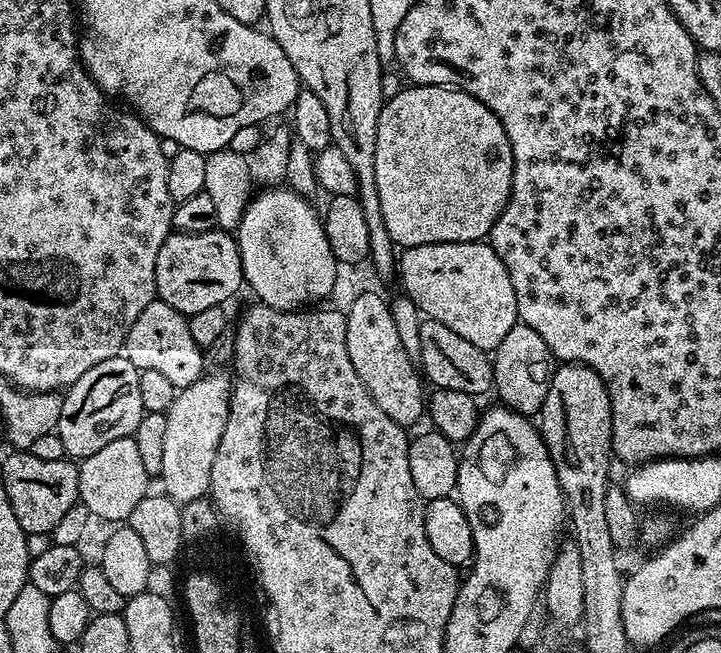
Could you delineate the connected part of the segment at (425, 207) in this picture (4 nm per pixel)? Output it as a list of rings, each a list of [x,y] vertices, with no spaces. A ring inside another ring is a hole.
[[[418,84],[407,86],[401,92],[396,92],[385,99],[378,118],[378,134],[374,146],[374,178],[378,190],[378,202],[382,202],[382,218],[386,222],[386,230],[390,234],[393,244],[401,249],[422,246],[423,244],[441,244],[442,242],[474,242],[483,241],[498,222],[502,210],[508,205],[512,193],[512,179],[514,178],[514,158],[510,138],[506,138],[506,130],[502,122],[478,98],[466,94],[457,88],[444,88],[441,84]]]

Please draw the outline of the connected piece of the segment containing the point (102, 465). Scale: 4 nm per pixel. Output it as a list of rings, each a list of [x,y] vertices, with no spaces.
[[[130,436],[118,438],[118,442],[109,442],[102,446],[98,454],[83,457],[78,464],[79,503],[101,518],[127,521],[128,515],[144,496],[149,495],[150,478],[142,467],[142,458],[138,446]]]

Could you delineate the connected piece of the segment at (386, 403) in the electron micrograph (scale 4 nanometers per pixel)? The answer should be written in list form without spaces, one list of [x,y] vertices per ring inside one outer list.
[[[364,292],[353,295],[352,305],[346,313],[348,325],[346,326],[346,350],[350,354],[350,362],[354,362],[354,370],[358,370],[358,378],[362,378],[362,386],[370,390],[370,398],[382,406],[382,414],[390,417],[401,428],[411,429],[411,424],[416,424],[426,412],[426,388],[422,383],[421,373],[417,365],[406,358],[406,350],[402,350],[402,341],[398,338],[398,326],[394,326],[394,314],[391,303],[383,300],[376,292]]]

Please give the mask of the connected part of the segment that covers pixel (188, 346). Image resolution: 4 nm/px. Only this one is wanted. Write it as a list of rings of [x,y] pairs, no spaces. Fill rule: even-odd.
[[[159,298],[152,300],[150,306],[146,306],[142,314],[138,314],[138,322],[130,326],[130,334],[124,343],[124,352],[135,368],[141,372],[158,370],[158,374],[163,374],[177,390],[189,388],[206,372],[204,352],[190,334],[188,317]]]

